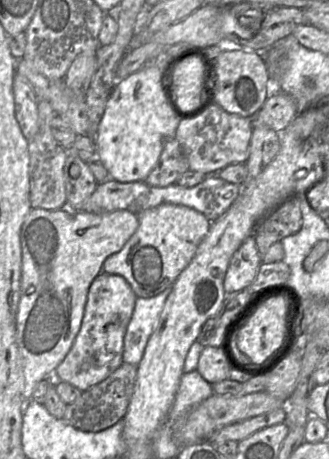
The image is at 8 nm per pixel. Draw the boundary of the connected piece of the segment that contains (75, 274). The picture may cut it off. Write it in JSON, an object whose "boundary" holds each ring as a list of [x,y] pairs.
{"boundary":[[[67,207],[56,210],[43,208],[32,208],[25,218],[21,228],[22,246],[22,270],[21,270],[21,291],[16,315],[16,341],[22,357],[22,367],[24,373],[23,398],[27,402],[31,400],[34,388],[38,382],[51,376],[58,365],[63,361],[71,349],[74,340],[81,329],[85,307],[88,299],[89,288],[93,280],[103,272],[105,259],[112,254],[119,252],[127,241],[133,236],[139,226],[138,214],[128,210],[115,210],[112,212],[93,213],[80,210],[71,210]]]}

